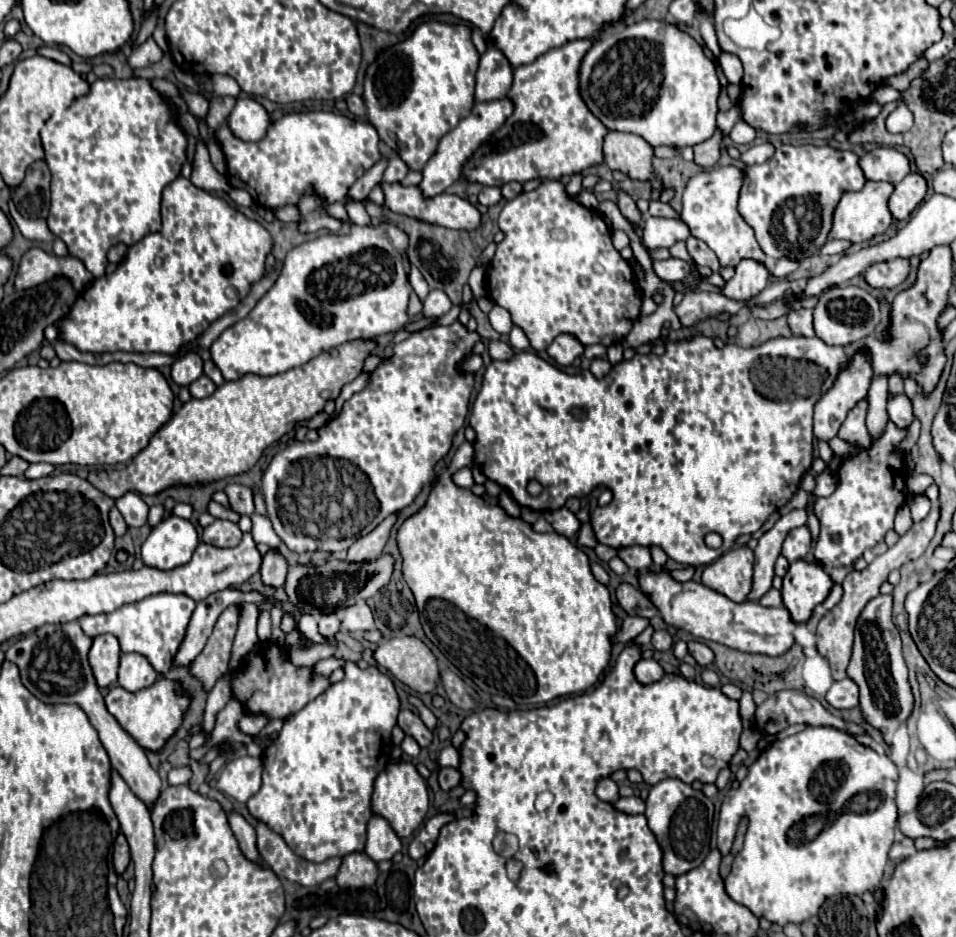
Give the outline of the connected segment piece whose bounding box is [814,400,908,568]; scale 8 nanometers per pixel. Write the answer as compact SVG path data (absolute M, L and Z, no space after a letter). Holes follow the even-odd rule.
M862 400L848 412L848 418L838 432L842 440L858 446L858 452L844 458L836 474L838 486L834 494L828 498L818 498L814 504L814 514L820 520L820 536L814 544L814 558L826 568L852 566L852 562L858 560L866 548L874 548L884 538L884 534L892 530L896 510L904 504L906 498L908 472L904 470L904 458L894 452L894 448L906 436L906 430L900 430L892 426L892 422L888 422L882 438L878 442L872 442L864 418L866 400ZM832 534L840 534L840 542L834 542Z

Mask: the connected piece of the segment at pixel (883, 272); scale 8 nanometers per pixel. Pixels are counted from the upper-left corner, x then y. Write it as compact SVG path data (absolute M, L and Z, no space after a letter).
M896 258L896 260L878 262L878 264L868 266L862 272L862 278L866 280L868 286L872 286L876 290L892 290L898 284L906 282L908 274L910 274L910 260Z

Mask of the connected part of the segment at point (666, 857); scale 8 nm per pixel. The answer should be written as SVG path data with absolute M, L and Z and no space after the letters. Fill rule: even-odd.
M668 778L652 786L652 790L640 790L640 797L646 800L646 820L648 828L654 832L662 848L662 868L666 874L682 876L692 868L698 868L708 854L710 828L714 818L714 804L700 790L692 790L688 784L676 778ZM648 797L648 798L647 798Z

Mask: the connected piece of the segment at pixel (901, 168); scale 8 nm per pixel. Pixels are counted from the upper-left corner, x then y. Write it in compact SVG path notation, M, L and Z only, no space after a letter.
M874 148L860 156L860 168L868 180L886 180L898 184L904 176L910 174L908 158L894 148Z

